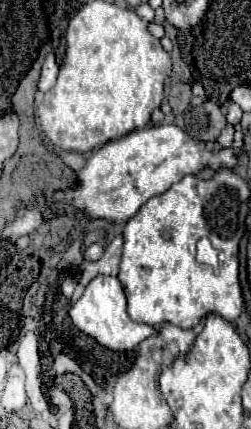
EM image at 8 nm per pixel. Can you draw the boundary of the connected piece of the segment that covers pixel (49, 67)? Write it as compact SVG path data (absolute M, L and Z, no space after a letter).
M49 54L43 62L43 72L41 72L41 80L39 80L39 90L47 92L49 88L55 86L57 82L57 74L59 74L59 66L55 62L55 54Z

